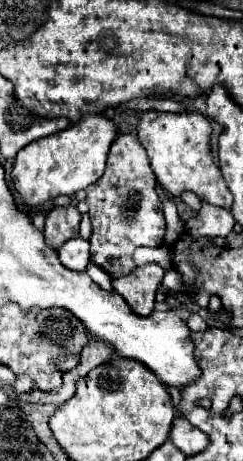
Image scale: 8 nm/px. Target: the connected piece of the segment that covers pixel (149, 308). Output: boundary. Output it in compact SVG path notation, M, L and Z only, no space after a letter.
M159 263L143 265L133 269L133 273L111 277L113 289L123 295L123 299L131 305L131 309L137 315L149 315L153 313L155 305L155 293L161 285L161 279L165 275L165 269Z

